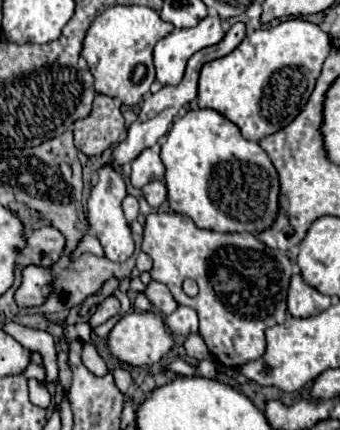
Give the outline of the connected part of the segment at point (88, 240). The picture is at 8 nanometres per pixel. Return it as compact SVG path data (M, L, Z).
M89 230L89 234L85 234L79 240L77 248L69 254L69 260L77 260L77 256L81 256L83 252L89 252L89 254L95 254L95 256L103 256L103 248L101 248L101 244L99 244L99 240L97 240L93 230Z

